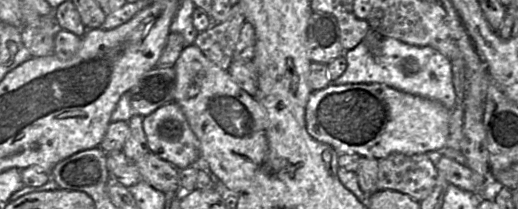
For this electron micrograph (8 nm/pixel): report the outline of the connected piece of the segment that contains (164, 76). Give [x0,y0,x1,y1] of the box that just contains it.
[128,67,176,117]

